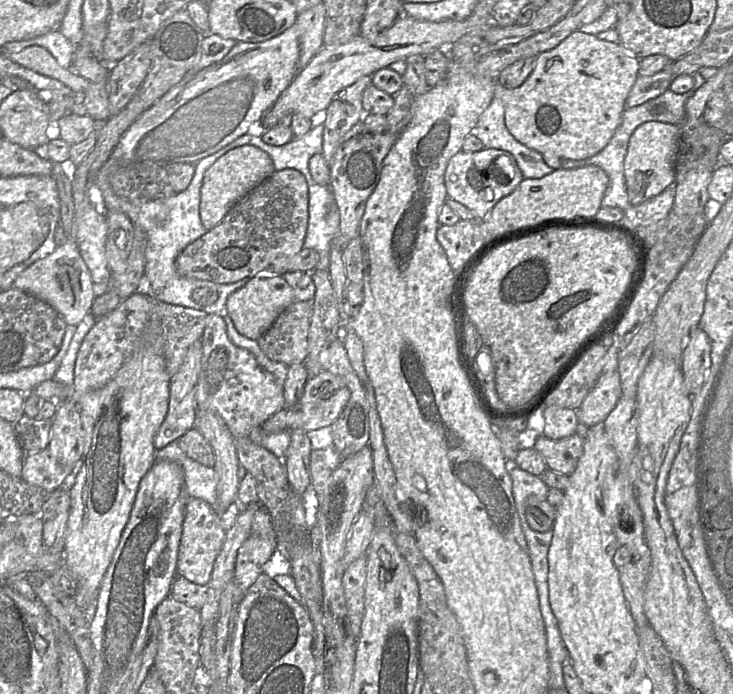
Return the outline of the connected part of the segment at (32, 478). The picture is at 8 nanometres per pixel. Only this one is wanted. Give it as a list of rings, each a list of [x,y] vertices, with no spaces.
[[[49,448],[29,453],[23,462],[22,478],[29,484],[52,493],[60,488],[72,468],[62,465]]]

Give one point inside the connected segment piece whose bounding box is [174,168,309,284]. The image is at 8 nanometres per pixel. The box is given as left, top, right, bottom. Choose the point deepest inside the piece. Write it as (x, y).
(260, 234)

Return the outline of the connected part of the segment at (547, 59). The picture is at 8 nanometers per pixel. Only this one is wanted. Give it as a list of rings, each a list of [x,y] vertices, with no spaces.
[[[576,30],[572,32],[555,48],[542,52],[536,58],[536,65],[527,80],[518,88],[506,89],[500,81],[496,83],[495,97],[500,98],[505,106],[505,122],[510,133],[525,146],[538,151],[541,154],[552,152],[560,159],[583,160],[599,153],[609,143],[615,130],[620,125],[622,114],[625,110],[625,102],[628,94],[639,75],[640,59],[628,53],[620,44],[604,41],[598,36]]]

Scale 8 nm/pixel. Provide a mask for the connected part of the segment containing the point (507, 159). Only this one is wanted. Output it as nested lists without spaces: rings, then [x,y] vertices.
[[[483,148],[478,152],[461,150],[449,160],[444,174],[448,197],[469,208],[477,221],[484,219],[523,179],[523,174],[511,153],[490,148]]]

